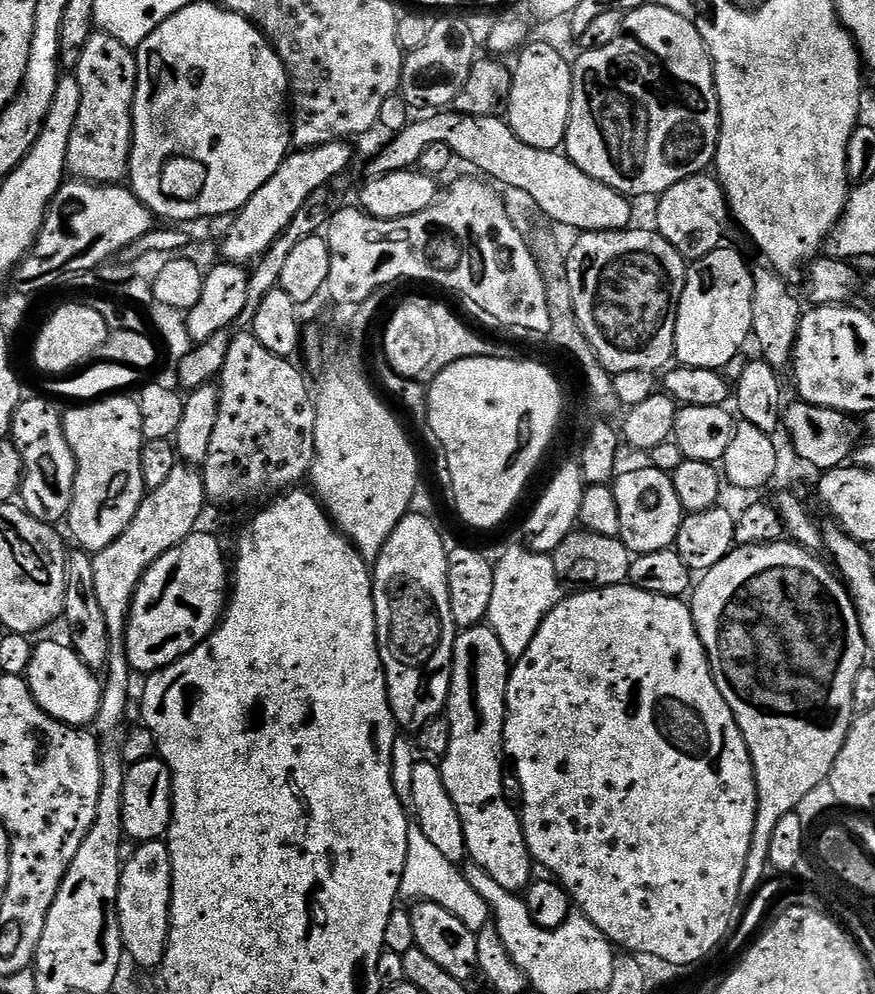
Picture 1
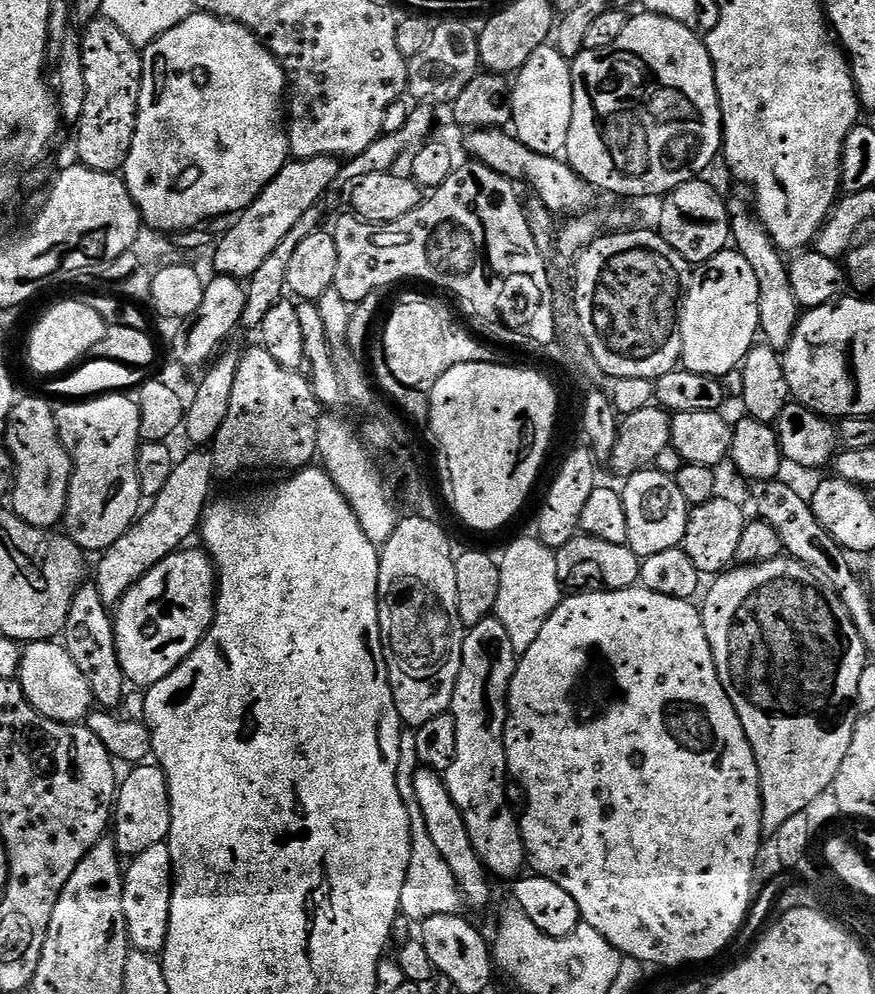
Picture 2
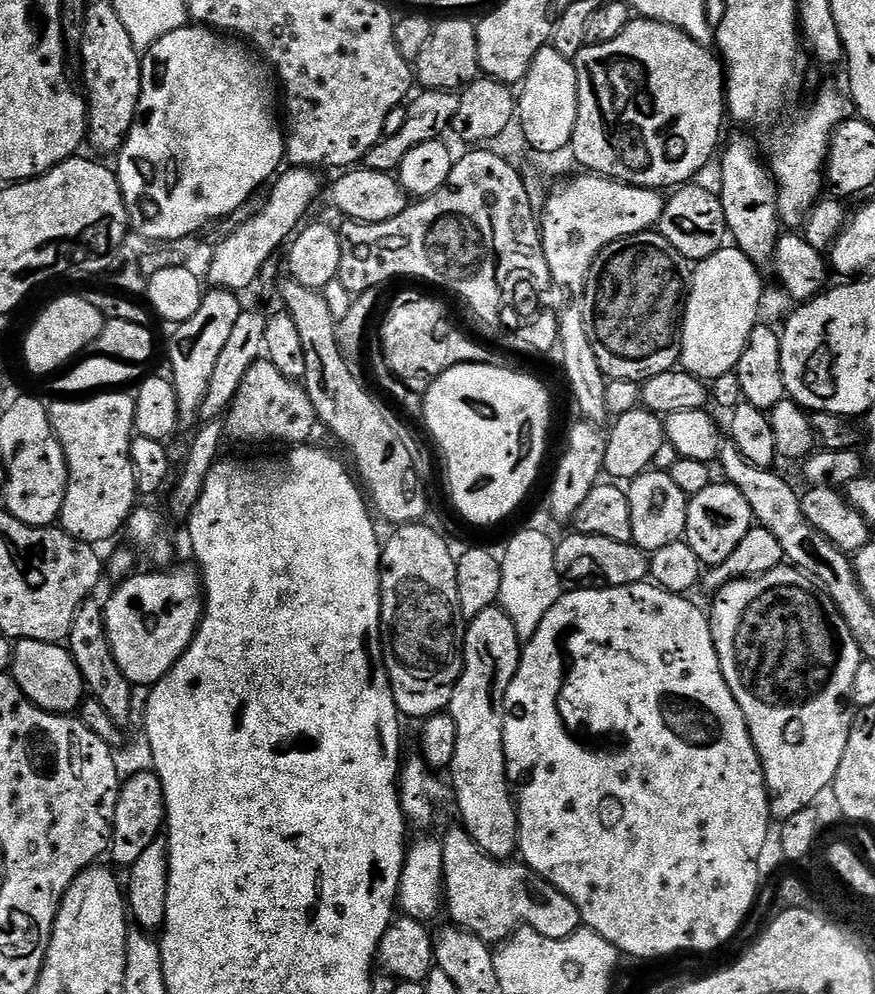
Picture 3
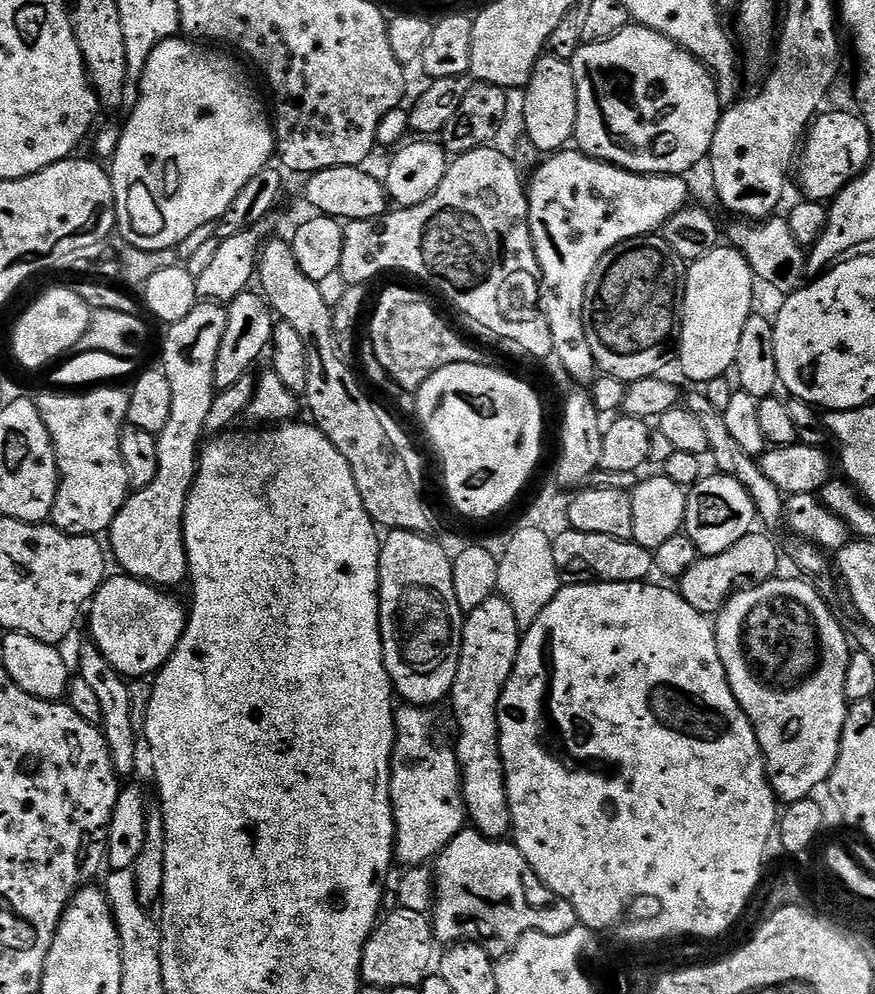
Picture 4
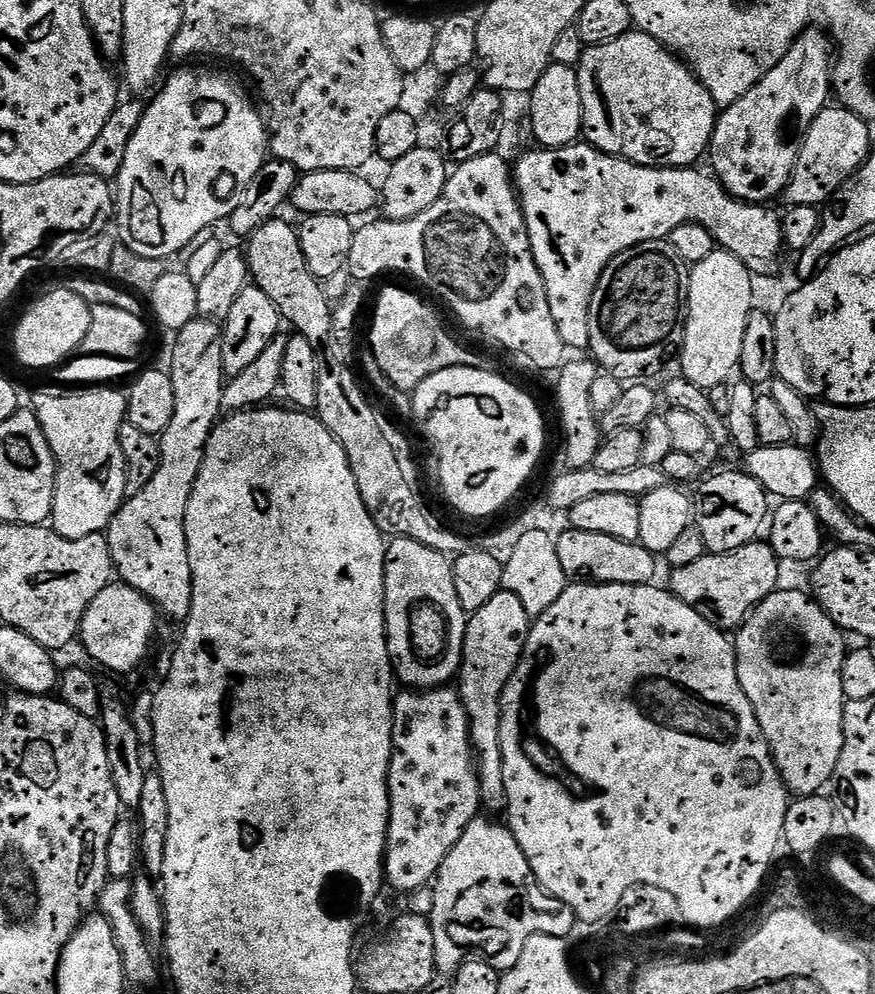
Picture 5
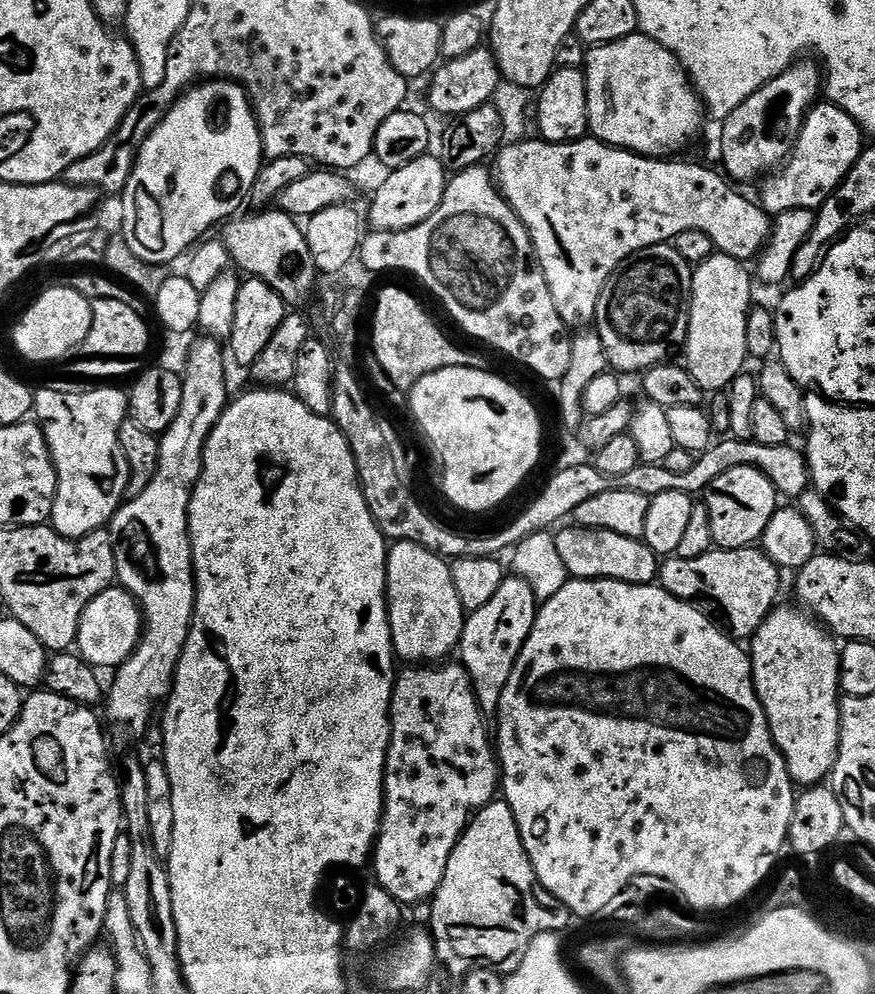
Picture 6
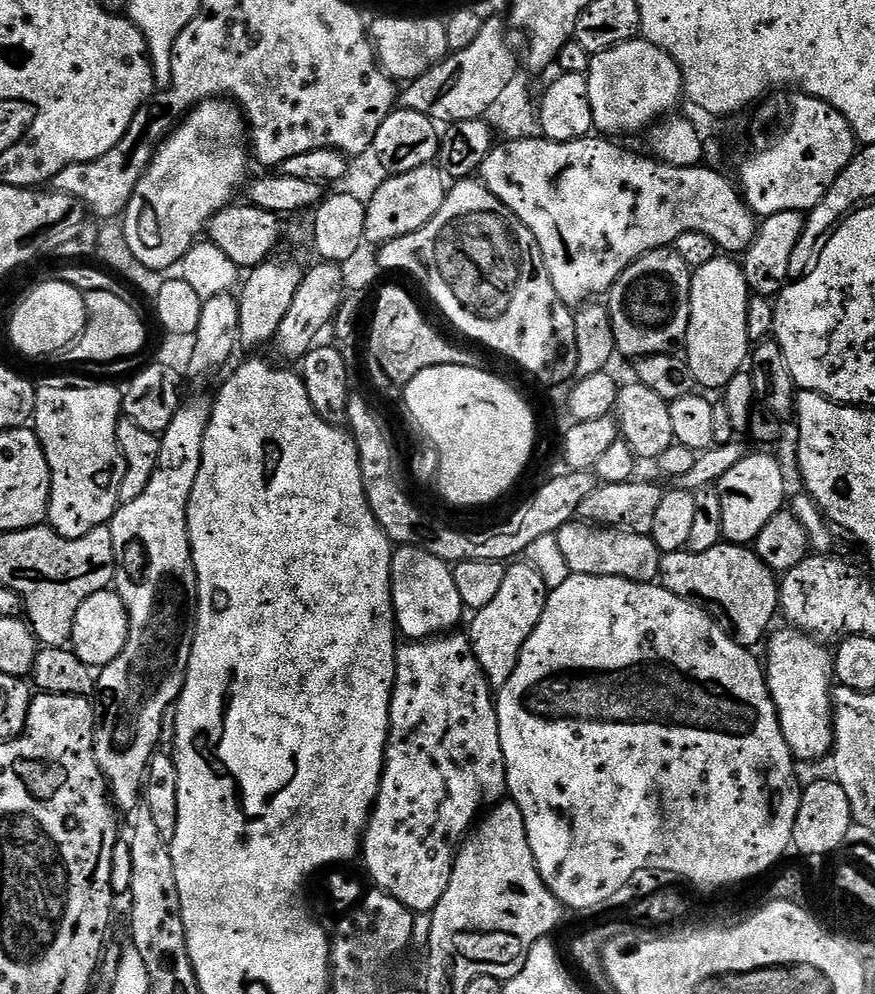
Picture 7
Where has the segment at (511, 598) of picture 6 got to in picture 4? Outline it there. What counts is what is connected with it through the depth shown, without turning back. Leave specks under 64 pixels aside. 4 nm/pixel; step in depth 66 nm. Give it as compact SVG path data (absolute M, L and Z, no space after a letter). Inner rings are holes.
M500 594L491 596L489 600L482 602L478 610L467 613L464 621L460 665L450 693L450 705L452 704L453 710L456 711L456 724L460 727L460 737L454 740L454 747L460 757L460 767L464 778L464 798L468 805L468 820L471 827L493 842L503 841L512 830L512 815L504 781L504 763L500 757L500 699L516 665L521 639L522 629L518 618L515 617L510 602Z

